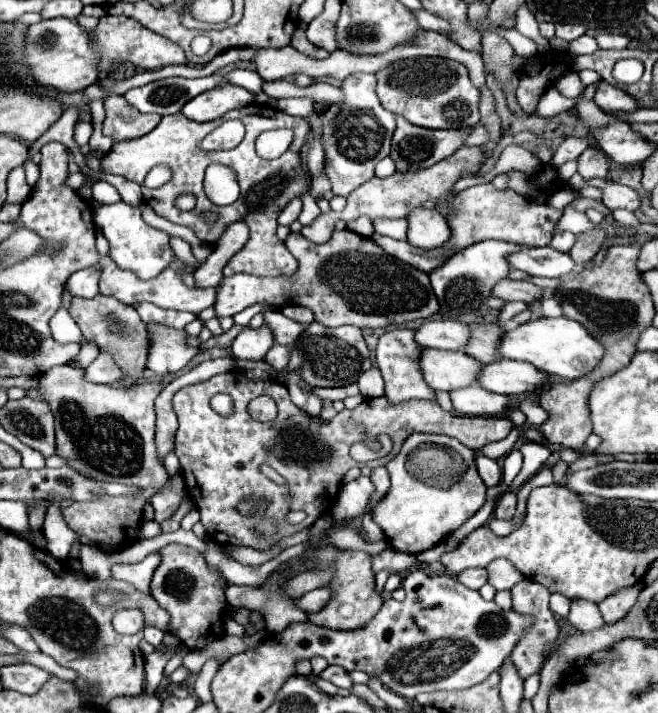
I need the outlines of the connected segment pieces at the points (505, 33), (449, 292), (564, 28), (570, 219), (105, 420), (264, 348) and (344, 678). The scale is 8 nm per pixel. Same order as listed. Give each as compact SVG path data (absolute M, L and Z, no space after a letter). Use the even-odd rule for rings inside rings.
M498 28L497 33L504 37L513 47L515 54L530 57L536 54L537 47L533 40L514 29Z
M480 241L472 247L466 247L464 251L458 251L452 259L448 259L448 263L444 263L444 267L432 271L430 281L440 301L440 313L456 317L462 313L476 311L492 295L492 287L508 277L508 255L516 251L520 251L520 245L506 241Z
M560 23L556 25L556 37L564 41L574 41L580 35L584 35L584 25L570 25L570 23Z
M568 205L568 207L564 209L564 215L562 215L562 219L558 221L558 225L556 225L554 231L570 231L570 233L578 235L580 231L589 231L596 227L605 229L605 223L594 224L592 221L588 221L588 217L586 217L584 213L580 213L580 211L576 211L576 209L572 209L572 207Z
M62 365L42 375L36 391L56 417L58 455L70 459L78 473L142 489L160 489L170 479L154 451L154 399L162 391L160 383L96 385L84 379L84 369Z
M262 325L260 329L244 329L232 343L232 355L242 361L258 361L264 359L264 355L274 347L274 333L268 325Z
M336 665L326 667L318 677L322 677L322 679L334 683L336 687L344 687L344 689L352 689L352 685L354 685L352 679L348 677L348 673L346 673L342 667L336 667Z

